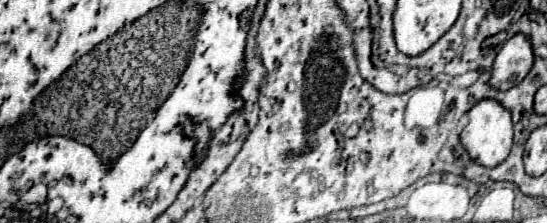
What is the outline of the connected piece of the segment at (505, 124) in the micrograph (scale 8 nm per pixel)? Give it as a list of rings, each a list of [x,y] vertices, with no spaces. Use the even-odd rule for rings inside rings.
[[[484,98],[484,100],[476,102],[468,110],[468,124],[460,132],[460,142],[468,150],[468,154],[474,162],[478,162],[486,168],[498,166],[500,162],[506,160],[506,156],[510,154],[510,148],[512,148],[512,118],[510,118],[510,112],[498,100],[492,100],[492,98]]]

